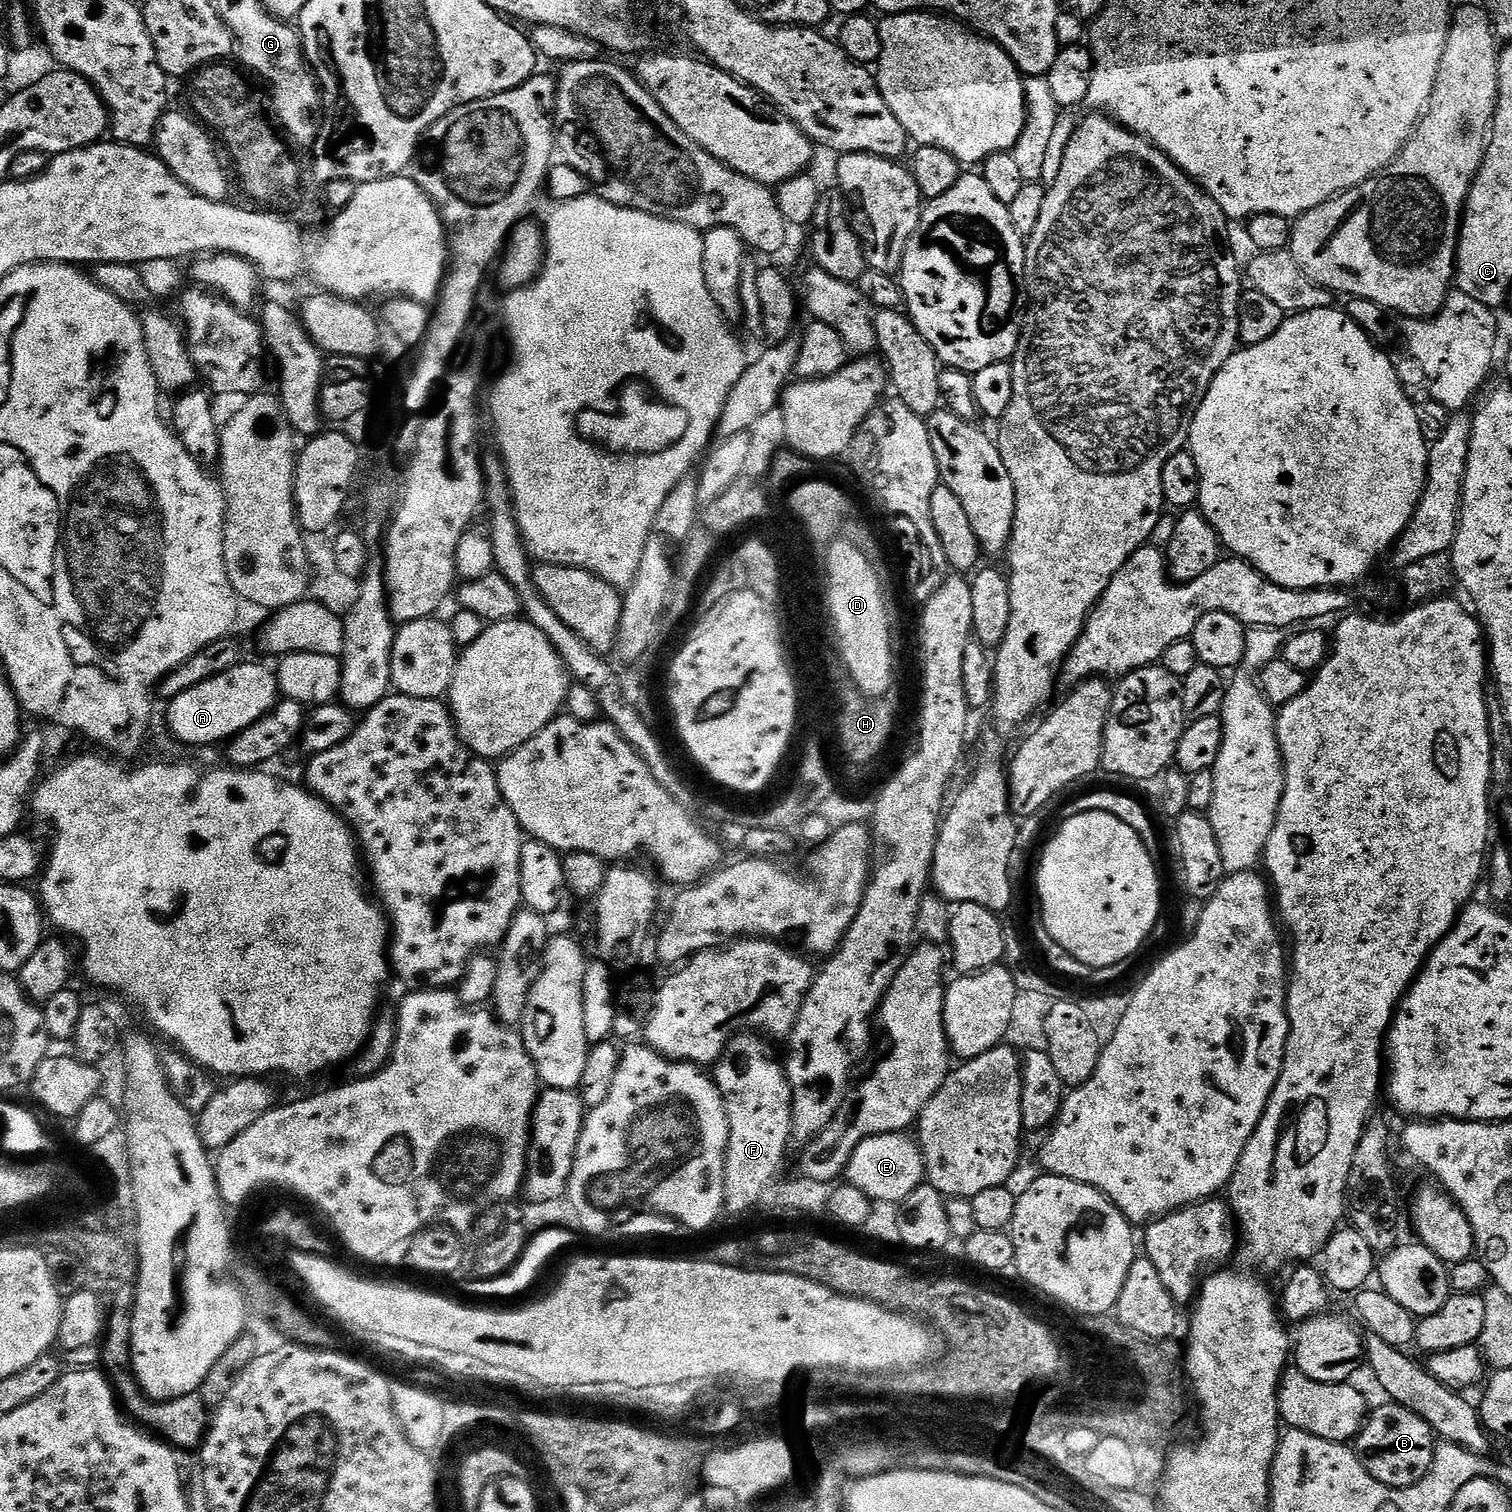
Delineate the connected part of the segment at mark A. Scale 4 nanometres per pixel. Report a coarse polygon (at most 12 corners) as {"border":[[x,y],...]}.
{"border":[[241,662],[170,700],[184,746],[220,744],[278,703],[276,673]]}

